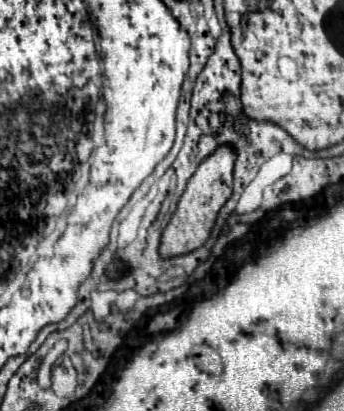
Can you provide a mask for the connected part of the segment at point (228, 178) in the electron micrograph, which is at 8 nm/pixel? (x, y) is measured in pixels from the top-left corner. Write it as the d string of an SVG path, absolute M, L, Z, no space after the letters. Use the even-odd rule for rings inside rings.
M219 145L209 157L205 157L201 161L201 165L197 167L193 177L189 179L189 183L187 183L187 187L185 187L185 191L183 191L179 203L177 203L177 209L171 217L171 223L163 231L161 247L159 247L159 253L163 257L185 255L187 251L199 249L207 241L207 237L211 233L211 227L217 219L219 209L231 197L235 159L237 159L237 153L231 145Z

